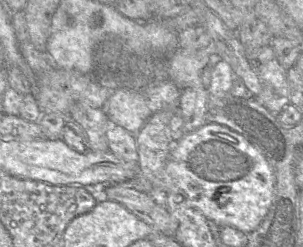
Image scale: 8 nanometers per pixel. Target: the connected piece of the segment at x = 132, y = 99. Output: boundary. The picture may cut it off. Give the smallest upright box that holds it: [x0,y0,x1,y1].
[104,88,152,135]

